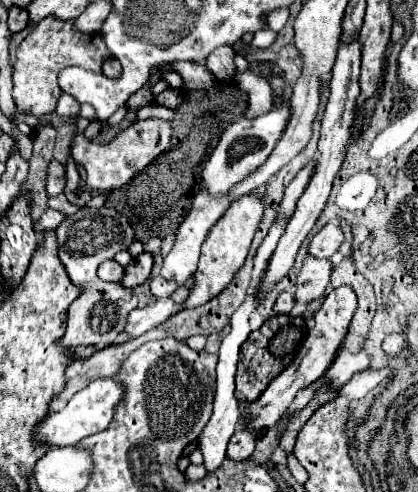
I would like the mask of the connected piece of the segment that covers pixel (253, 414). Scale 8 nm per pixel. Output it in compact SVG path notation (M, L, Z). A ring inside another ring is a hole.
M344 285L344 287L334 289L332 293L326 295L324 305L314 315L314 327L310 329L310 333L308 333L302 349L296 355L296 359L266 387L266 391L256 401L252 401L246 407L246 411L242 415L242 423L248 429L260 431L260 429L266 429L266 427L274 427L282 419L282 415L288 411L288 407L290 407L296 391L302 389L302 387L308 387L310 383L318 381L326 373L326 369L334 361L338 345L344 339L344 333L348 331L348 325L350 325L350 319L352 319L354 311L356 311L356 295L354 295L354 291L350 287Z

